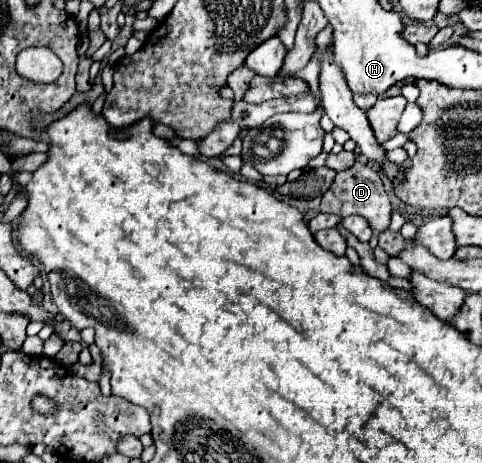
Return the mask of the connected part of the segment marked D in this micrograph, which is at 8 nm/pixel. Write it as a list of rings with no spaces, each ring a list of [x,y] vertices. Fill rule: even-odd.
[[[356,161],[350,169],[336,173],[330,189],[322,195],[322,203],[320,203],[320,211],[322,213],[336,213],[340,217],[348,217],[348,215],[360,215],[368,221],[368,225],[372,227],[372,231],[386,231],[390,225],[390,213],[392,213],[392,205],[390,199],[384,191],[384,185],[378,177],[378,173],[368,167],[366,163]]]

